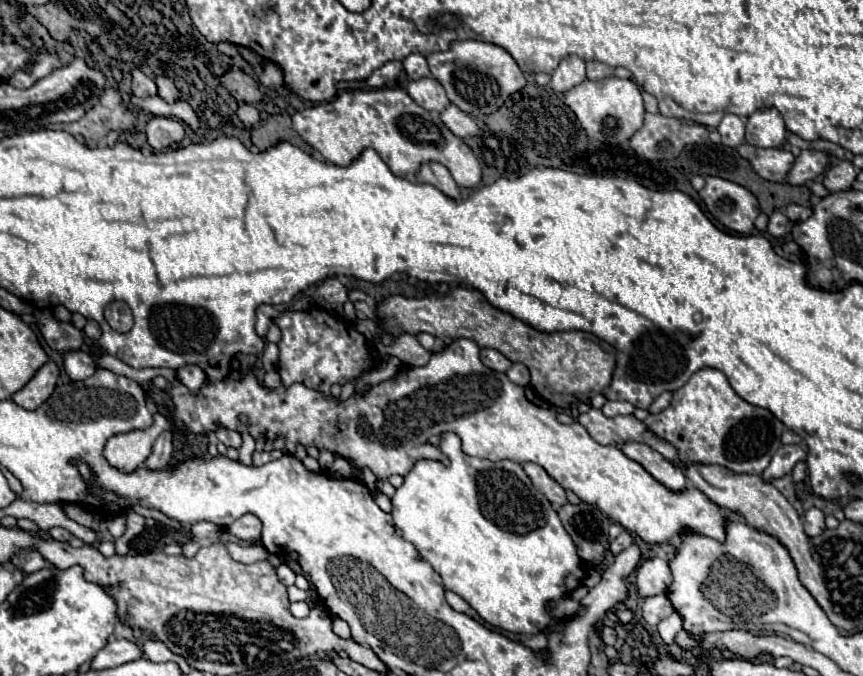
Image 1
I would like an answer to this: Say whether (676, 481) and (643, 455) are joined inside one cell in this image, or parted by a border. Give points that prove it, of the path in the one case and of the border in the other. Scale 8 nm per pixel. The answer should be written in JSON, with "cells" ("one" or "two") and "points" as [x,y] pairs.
{"cells":"one","points":[[657,472]]}

